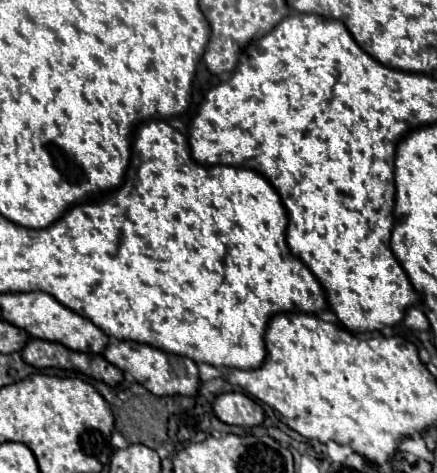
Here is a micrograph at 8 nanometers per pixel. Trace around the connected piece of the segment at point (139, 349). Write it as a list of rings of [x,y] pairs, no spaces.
[[[118,340],[106,346],[104,358],[112,362],[122,372],[130,374],[140,382],[146,390],[150,390],[156,396],[196,396],[200,390],[200,378],[198,378],[198,366],[194,360],[162,352],[158,348],[152,348],[148,344],[138,344],[130,340]]]

